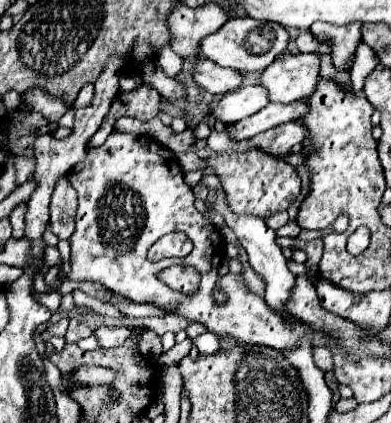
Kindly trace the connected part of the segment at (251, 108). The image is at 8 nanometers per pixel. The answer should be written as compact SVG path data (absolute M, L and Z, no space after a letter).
M250 85L226 93L212 109L212 115L224 125L230 125L260 111L264 105L268 105L266 89L260 89L260 85Z

